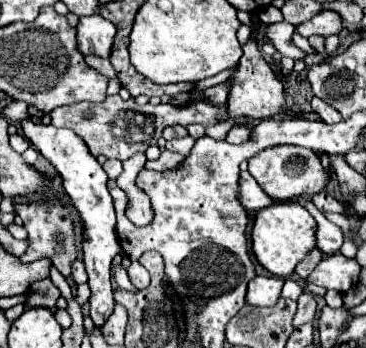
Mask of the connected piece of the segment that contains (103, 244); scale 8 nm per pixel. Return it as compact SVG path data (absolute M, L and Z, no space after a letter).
M23 121L21 123L23 135L31 141L35 149L59 171L63 177L63 187L77 209L81 221L83 221L83 263L89 275L89 287L91 287L91 319L97 327L101 327L107 317L113 313L113 289L111 289L111 261L115 255L121 253L121 245L117 239L117 229L115 229L115 209L111 195L107 191L107 173L101 167L101 163L87 151L87 145L83 139L71 131L71 129L57 129L53 125L35 125L33 121Z

